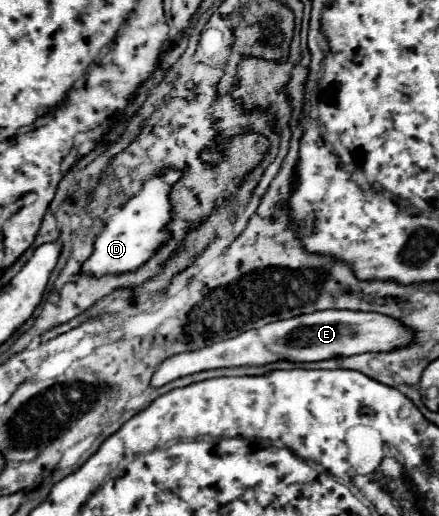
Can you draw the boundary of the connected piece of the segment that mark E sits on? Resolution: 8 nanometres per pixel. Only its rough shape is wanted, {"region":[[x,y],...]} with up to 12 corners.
{"region":[[322,310],[170,356],[158,388],[212,368],[390,352],[412,340],[376,312]]}

